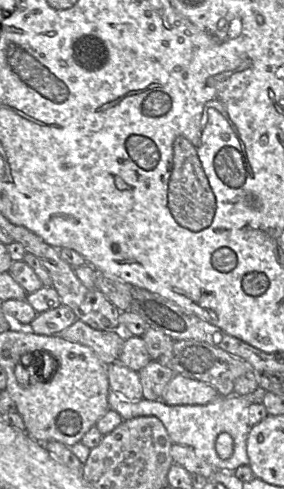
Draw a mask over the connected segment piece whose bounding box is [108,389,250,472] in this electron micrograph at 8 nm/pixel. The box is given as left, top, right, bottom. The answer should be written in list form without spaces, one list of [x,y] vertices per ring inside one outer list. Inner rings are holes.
[[[111,390],[108,394],[111,410],[118,412],[123,420],[137,416],[156,416],[166,428],[174,444],[191,447],[194,452],[217,471],[234,472],[240,466],[249,465],[247,439],[250,431],[248,422],[249,401],[245,396],[220,396],[205,405],[168,405],[162,400],[129,400]],[[228,433],[234,441],[234,451],[229,459],[221,459],[216,450],[215,442],[219,434]]]

